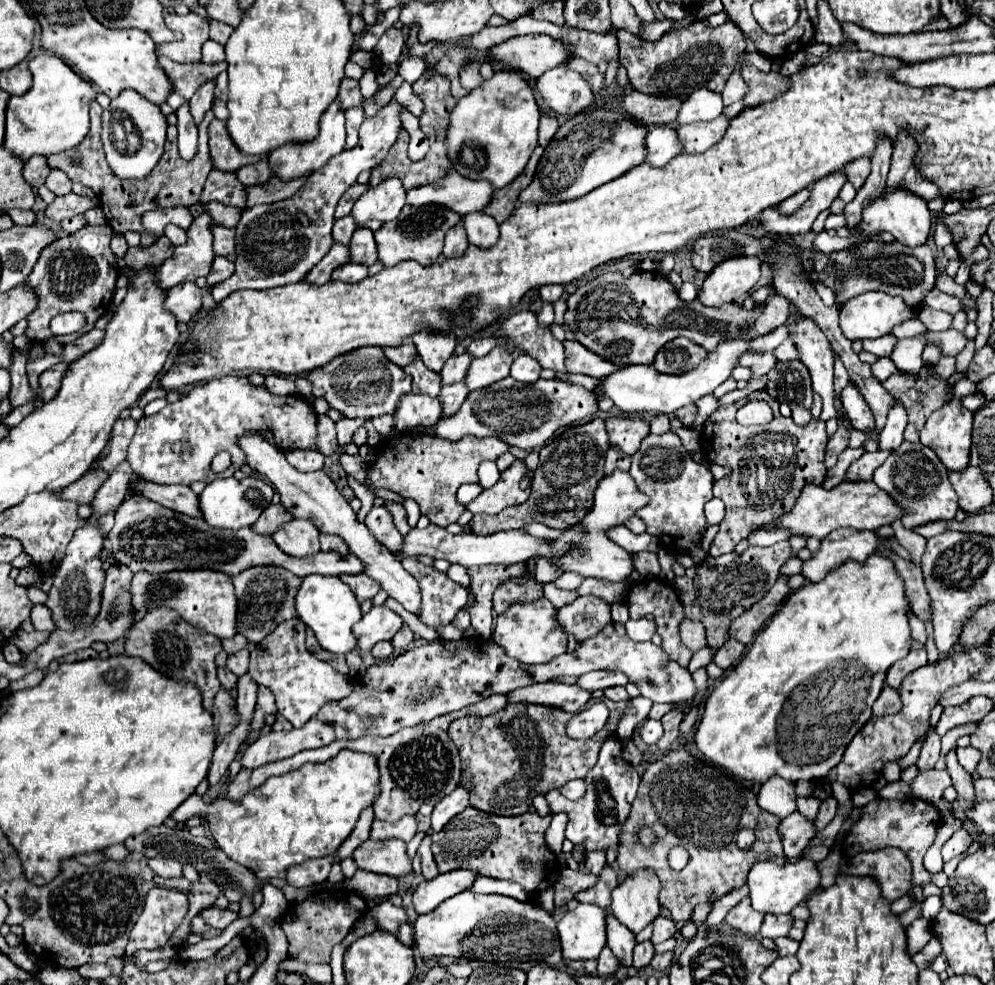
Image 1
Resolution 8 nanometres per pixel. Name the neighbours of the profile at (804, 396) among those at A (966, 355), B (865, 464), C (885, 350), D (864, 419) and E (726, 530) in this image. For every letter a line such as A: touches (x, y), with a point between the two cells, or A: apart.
A: apart
B: apart
C: apart
D: apart
E: touches (799, 424)

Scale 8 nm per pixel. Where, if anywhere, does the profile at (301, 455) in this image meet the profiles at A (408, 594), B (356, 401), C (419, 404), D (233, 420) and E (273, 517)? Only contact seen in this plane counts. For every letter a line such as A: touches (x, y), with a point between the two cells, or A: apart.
A: touches (297, 468)
B: apart
C: apart
D: touches (300, 448)
E: apart

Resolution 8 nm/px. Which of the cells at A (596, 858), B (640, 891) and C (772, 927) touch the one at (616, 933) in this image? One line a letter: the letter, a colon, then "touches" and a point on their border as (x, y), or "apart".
A: apart
B: touches (622, 923)
C: apart

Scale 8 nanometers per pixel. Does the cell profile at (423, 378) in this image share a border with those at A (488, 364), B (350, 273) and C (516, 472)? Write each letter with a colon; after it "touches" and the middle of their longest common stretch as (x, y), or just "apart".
A: apart
B: apart
C: apart

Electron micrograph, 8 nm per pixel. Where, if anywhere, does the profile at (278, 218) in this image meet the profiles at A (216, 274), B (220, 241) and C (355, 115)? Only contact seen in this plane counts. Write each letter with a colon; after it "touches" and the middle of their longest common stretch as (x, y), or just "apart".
A: touches (228, 277)
B: touches (235, 244)
C: touches (357, 135)

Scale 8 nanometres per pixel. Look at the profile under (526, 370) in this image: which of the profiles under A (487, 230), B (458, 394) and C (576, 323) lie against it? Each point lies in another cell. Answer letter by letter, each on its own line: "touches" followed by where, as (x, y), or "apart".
A: apart
B: apart
C: apart

